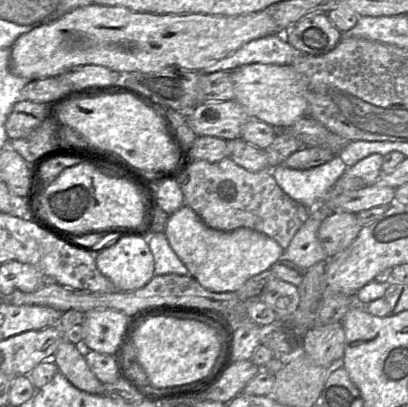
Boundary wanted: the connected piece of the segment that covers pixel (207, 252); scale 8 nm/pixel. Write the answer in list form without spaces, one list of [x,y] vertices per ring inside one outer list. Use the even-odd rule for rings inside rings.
[[[185,202],[169,216],[164,233],[190,275],[207,290],[218,293],[237,292],[249,278],[271,269],[285,252],[268,235],[247,227],[233,231],[210,228]]]

